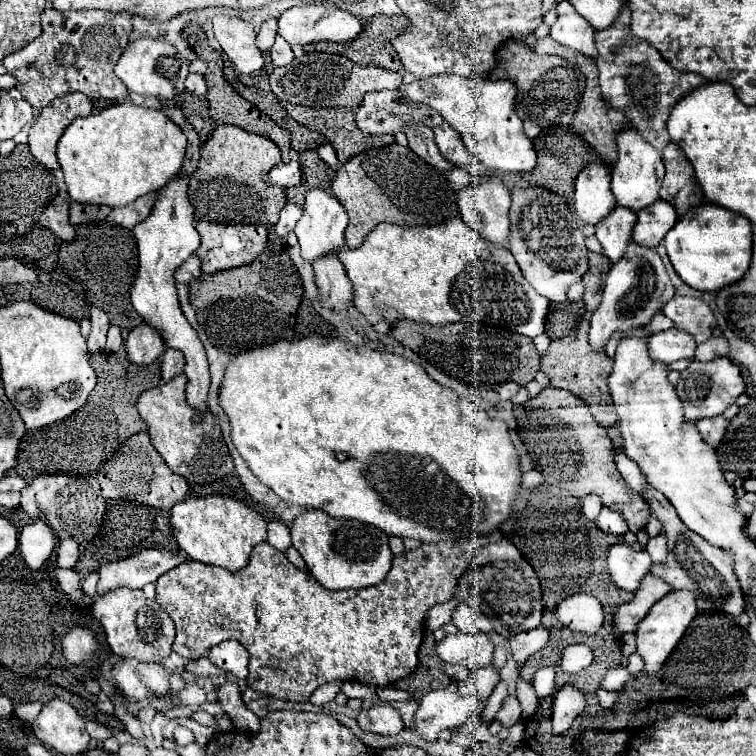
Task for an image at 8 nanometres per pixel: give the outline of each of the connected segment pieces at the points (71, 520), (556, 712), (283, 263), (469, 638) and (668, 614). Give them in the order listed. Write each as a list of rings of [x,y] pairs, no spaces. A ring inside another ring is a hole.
[[[63,473],[35,477],[31,485],[21,493],[21,507],[31,519],[43,519],[59,537],[63,533],[71,539],[77,539],[77,543],[89,543],[97,537],[107,509],[95,477],[71,477]]]
[[[573,685],[563,687],[553,699],[553,709],[551,709],[553,731],[561,735],[569,733],[573,721],[583,713],[583,709],[585,709],[585,695]]]
[[[265,249],[265,253],[261,253],[251,265],[217,271],[213,275],[201,273],[197,281],[189,285],[189,299],[199,325],[209,335],[211,343],[227,355],[275,343],[279,339],[293,339],[295,313],[301,295],[303,281],[287,251],[273,253],[269,249]]]
[[[487,633],[447,635],[443,641],[435,643],[435,651],[443,661],[463,665],[469,671],[493,663],[493,641]]]
[[[671,591],[667,593],[663,599],[659,599],[649,613],[643,617],[643,621],[639,623],[639,627],[635,629],[635,643],[637,643],[637,653],[643,657],[643,671],[647,675],[655,675],[661,665],[665,663],[665,659],[669,657],[669,653],[673,651],[673,647],[679,643],[679,639],[683,637],[685,629],[689,627],[691,619],[695,617],[697,607],[695,607],[695,597],[691,597],[691,593],[687,591]]]

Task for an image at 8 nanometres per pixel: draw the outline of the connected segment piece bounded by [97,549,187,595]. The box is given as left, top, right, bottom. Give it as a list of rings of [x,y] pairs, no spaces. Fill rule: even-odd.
[[[145,549],[123,561],[107,563],[99,569],[97,595],[105,595],[121,587],[143,589],[143,585],[157,581],[163,573],[167,573],[183,561],[187,561],[183,551],[165,553],[159,549]]]

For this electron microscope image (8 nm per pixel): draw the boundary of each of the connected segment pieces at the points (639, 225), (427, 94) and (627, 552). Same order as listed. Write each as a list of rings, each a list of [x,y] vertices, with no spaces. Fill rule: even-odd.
[[[659,199],[655,201],[655,205],[651,205],[651,209],[643,209],[643,213],[637,213],[633,241],[637,241],[643,247],[657,247],[675,223],[677,223],[675,207]]]
[[[435,75],[415,79],[405,85],[405,93],[419,103],[437,109],[443,119],[459,131],[461,139],[483,169],[493,173],[531,171],[537,163],[537,153],[531,139],[523,131],[523,121],[515,113],[515,83],[509,79],[477,79],[459,75]]]
[[[615,543],[609,547],[607,565],[609,565],[609,577],[615,583],[615,587],[635,593],[643,575],[651,567],[651,557],[647,551],[635,551],[625,543]]]

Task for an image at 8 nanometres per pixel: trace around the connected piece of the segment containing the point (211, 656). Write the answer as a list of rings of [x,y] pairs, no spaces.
[[[223,641],[215,647],[211,647],[205,657],[221,667],[223,671],[229,671],[241,679],[247,677],[247,661],[249,661],[249,653],[247,649],[239,643],[239,641]]]

